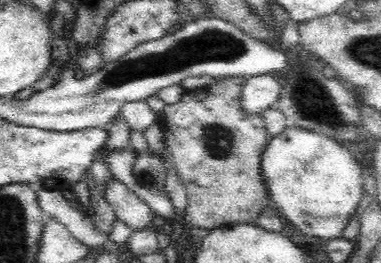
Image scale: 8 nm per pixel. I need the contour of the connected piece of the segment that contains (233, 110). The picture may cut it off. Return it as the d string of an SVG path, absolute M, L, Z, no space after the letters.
M219 78L210 85L187 90L177 103L166 104L161 121L164 123L165 143L173 156L175 172L186 188L188 203L184 213L184 229L212 229L235 223L256 224L259 213L267 206L267 191L262 177L261 155L270 136L261 113L247 113L241 107L242 85L229 78Z

